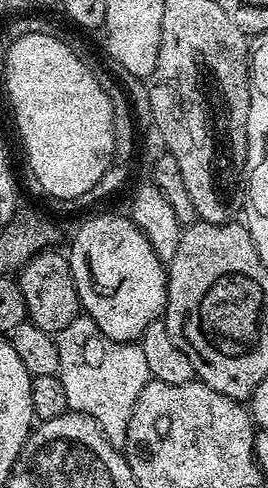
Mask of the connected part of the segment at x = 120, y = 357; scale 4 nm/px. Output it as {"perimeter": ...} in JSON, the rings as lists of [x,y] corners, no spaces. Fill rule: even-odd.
{"perimeter":[[[81,316],[55,335],[60,361],[59,377],[66,390],[69,411],[90,416],[113,446],[124,446],[134,404],[150,375],[146,355],[136,342],[115,342],[106,337],[94,319]]]}

